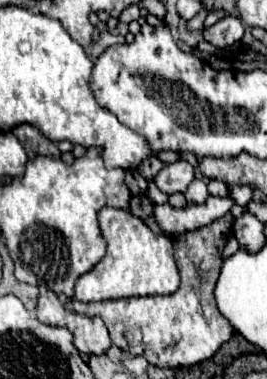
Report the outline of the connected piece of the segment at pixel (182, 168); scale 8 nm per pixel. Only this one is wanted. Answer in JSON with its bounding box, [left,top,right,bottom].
[155,161,195,195]

